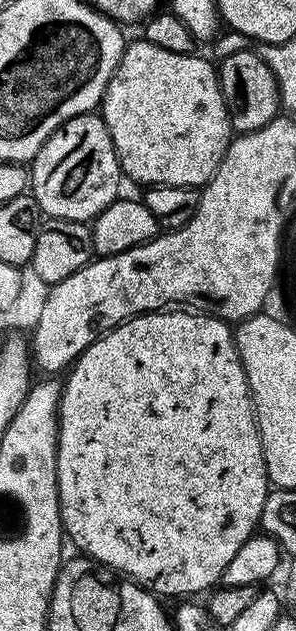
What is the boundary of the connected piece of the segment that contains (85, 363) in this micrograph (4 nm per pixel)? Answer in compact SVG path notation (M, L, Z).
M157 311L157 312L155 312L155 313L144 313L144 314L142 314L142 316L140 316L140 317L132 317L132 318L131 318L131 319L129 319L129 320L128 320L128 321L127 321L127 322L126 322L126 323L122 323L122 324L121 324L121 325L119 325L119 327L118 327L118 328L117 328L117 329L111 329L111 331L109 331L109 332L108 332L108 333L107 333L107 335L106 335L106 336L104 336L104 337L100 337L100 338L98 338L98 339L97 339L97 341L95 341L95 343L93 343L93 345L91 345L91 347L90 347L90 348L88 348L88 349L87 349L87 350L86 350L86 352L84 352L84 353L83 353L83 355L82 355L82 356L80 356L80 358L79 358L79 359L78 359L78 360L76 360L76 362L74 362L74 364L73 364L73 365L72 365L72 366L71 366L71 368L69 368L69 369L68 369L68 370L67 370L67 373L66 373L66 378L67 378L67 377L68 377L68 382L67 382L67 381L66 381L66 380L65 380L65 381L64 381L64 382L63 382L63 385L62 385L62 388L61 388L61 391L60 391L60 434L59 434L59 435L58 435L58 495L59 495L59 496L60 496L60 524L61 524L61 525L63 525L63 527L64 527L64 532L65 532L65 534L66 534L66 537L67 537L67 540L68 540L68 541L69 541L69 542L71 542L71 544L72 544L72 541L73 541L73 543L74 543L74 544L76 544L76 545L77 545L77 547L78 547L78 548L80 548L80 549L77 549L77 550L79 550L79 552L80 552L80 553L81 553L81 554L83 554L83 556L85 556L85 557L90 557L90 558L92 558L92 560L94 560L94 561L96 561L96 562L97 562L97 563L98 563L98 564L100 564L100 565L105 565L105 566L106 566L106 568L107 568L107 569L114 569L114 570L116 570L116 572L117 572L117 573L119 573L119 574L121 574L121 575L123 575L123 576L124 576L124 577L125 577L125 578L127 578L127 580L129 580L129 581L134 581L134 582L136 582L136 584L137 584L137 585L143 585L143 586L144 586L144 588L145 588L145 589L147 589L147 590L148 590L148 592L150 592L150 593L154 593L154 594L157 594L157 595L159 595L159 596L160 596L160 597L161 597L161 598L164 598L164 597L180 597L180 598L176 598L176 599L184 599L184 598L187 598L187 597L188 597L188 596L189 596L189 595L196 595L196 594L192 594L192 593L200 593L200 592L202 592L202 591L203 591L203 589L208 589L208 588L209 588L209 589L208 589L208 590L211 590L211 589L212 589L212 588L213 588L213 586L215 586L215 585L216 585L216 584L217 584L217 582L219 582L219 581L220 581L220 580L221 580L221 578L223 578L223 575L224 575L224 572L225 572L225 571L226 571L226 567L227 567L227 566L228 566L228 564L229 564L229 563L230 563L230 559L234 559L234 555L238 555L238 547L242 547L242 543L246 543L246 542L247 542L247 541L248 541L248 539L249 539L249 537L251 537L251 536L253 536L253 534L255 534L255 533L256 533L256 532L257 532L257 529L258 529L258 526L259 526L259 523L260 523L260 516L261 516L261 515L262 515L262 507L263 507L263 506L264 506L264 504L265 504L265 503L266 503L266 499L267 499L267 498L268 498L268 494L269 494L269 492L270 492L270 482L269 482L269 480L268 480L268 472L267 472L267 471L266 471L266 459L265 459L265 458L264 458L264 452L263 452L263 451L262 451L262 439L261 439L261 438L260 438L260 432L259 432L259 431L258 431L258 427L257 427L257 426L256 426L256 412L254 412L254 411L253 411L253 410L252 410L252 392L251 392L251 391L250 391L250 387L249 387L249 386L248 386L248 380L247 380L247 379L246 379L246 371L245 371L245 370L244 370L244 368L243 368L243 367L242 367L242 359L241 359L241 358L240 358L240 356L239 356L239 355L238 355L238 351L237 351L237 350L236 350L236 338L235 338L235 336L234 336L234 329L233 329L233 326L232 326L232 325L231 325L231 324L229 324L229 322L227 322L227 321L222 321L222 320L220 320L220 318L219 318L219 317L217 317L217 316L215 316L215 315L209 315L209 314L208 314L208 313L207 313L207 312L204 312L204 311Z

